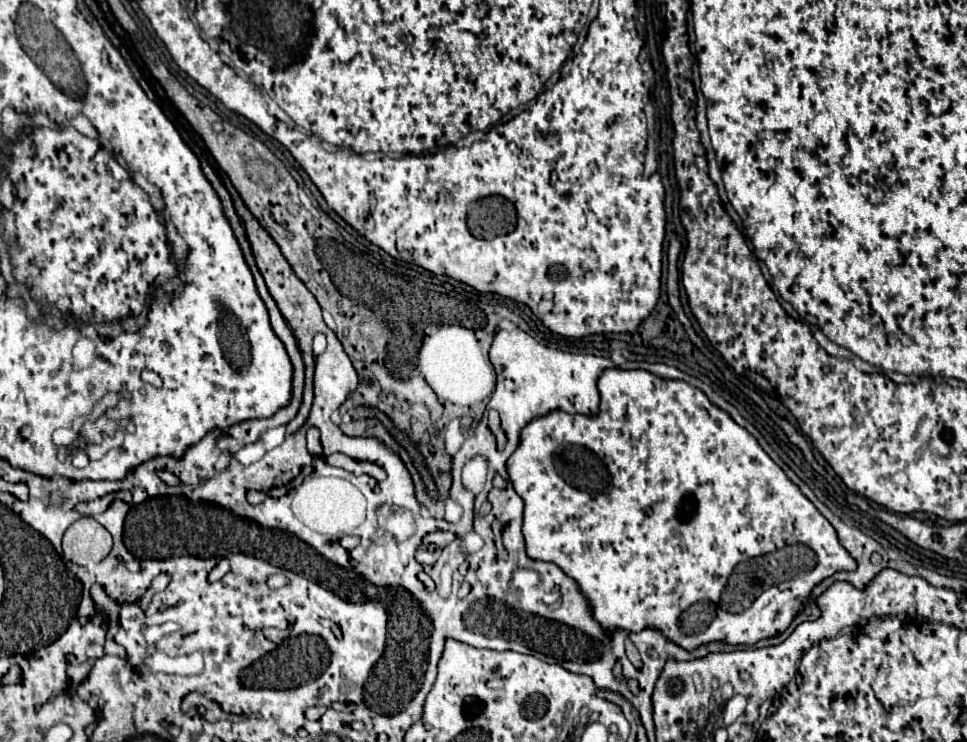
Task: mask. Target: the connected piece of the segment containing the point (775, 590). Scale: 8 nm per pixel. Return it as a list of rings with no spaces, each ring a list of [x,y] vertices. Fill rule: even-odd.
[[[610,368],[604,370],[598,378],[598,390],[600,390],[600,410],[596,416],[584,416],[584,414],[566,414],[564,410],[552,410],[550,414],[544,414],[542,418],[534,418],[522,428],[518,450],[512,452],[512,456],[506,462],[506,470],[510,476],[510,482],[518,496],[524,500],[524,524],[522,532],[526,538],[526,552],[532,560],[542,562],[554,562],[562,568],[566,576],[576,580],[580,592],[586,596],[588,606],[592,610],[592,616],[602,626],[606,634],[612,636],[614,630],[626,630],[626,632],[642,632],[646,626],[656,628],[662,632],[662,636],[668,642],[674,642],[682,646],[684,650],[696,650],[698,646],[704,646],[708,642],[726,642],[726,644],[756,644],[764,638],[774,638],[782,634],[790,622],[798,616],[798,612],[804,608],[804,600],[810,598],[816,584],[830,578],[836,572],[842,570],[854,570],[856,562],[850,558],[846,548],[838,542],[836,530],[830,526],[830,522],[816,510],[816,506],[800,492],[800,488],[788,480],[784,470],[760,448],[756,438],[742,426],[738,426],[728,412],[722,408],[716,408],[702,390],[690,386],[682,380],[662,380],[646,370],[622,370],[622,368]],[[792,546],[806,546],[812,552],[792,552],[790,560],[786,558],[786,566],[782,568],[768,568],[766,556],[774,554],[776,550],[792,548]]]

